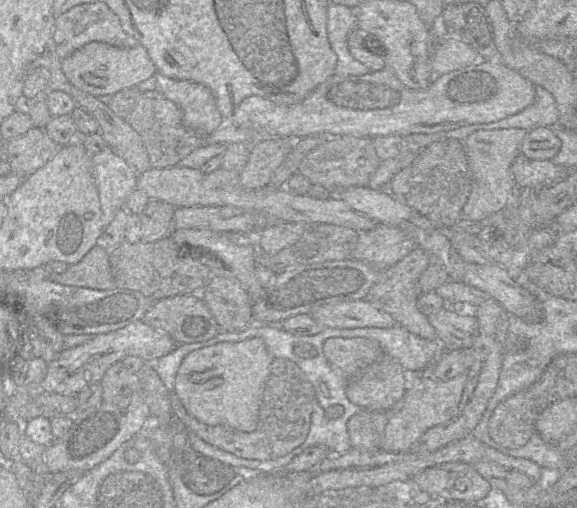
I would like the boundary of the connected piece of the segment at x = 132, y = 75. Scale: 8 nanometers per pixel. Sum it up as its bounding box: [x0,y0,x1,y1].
[61,42,157,96]

